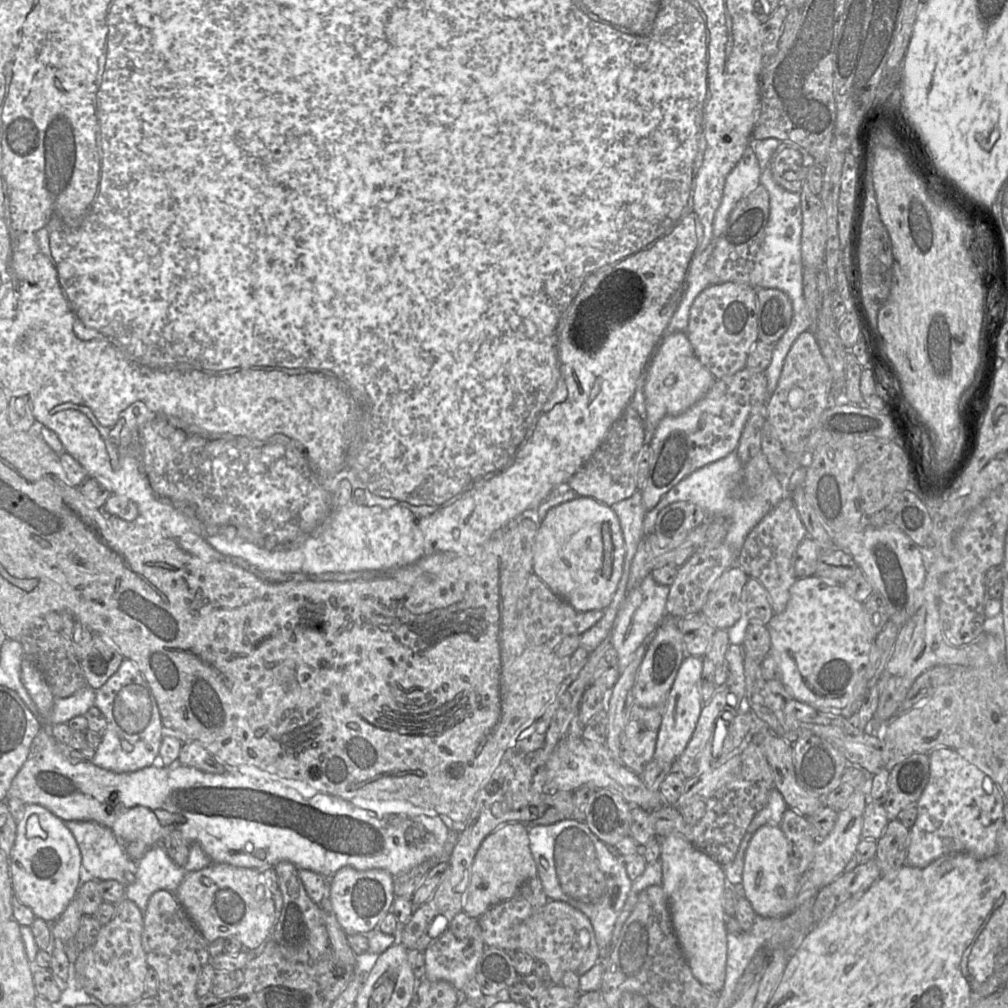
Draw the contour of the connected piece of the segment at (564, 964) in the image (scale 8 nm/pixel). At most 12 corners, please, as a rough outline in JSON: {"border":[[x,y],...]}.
{"border":[[549,900],[519,925],[518,950],[553,984],[599,961],[590,919]]}

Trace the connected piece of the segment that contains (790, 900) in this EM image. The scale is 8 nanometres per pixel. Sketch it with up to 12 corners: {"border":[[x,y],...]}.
{"border":[[777,825],[745,853],[742,886],[755,913],[796,909],[800,876]]}

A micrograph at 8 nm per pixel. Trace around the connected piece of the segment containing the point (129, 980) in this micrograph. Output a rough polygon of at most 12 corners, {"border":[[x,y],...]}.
{"border":[[122,898],[79,950],[79,986],[103,1006],[145,996],[144,914]]}

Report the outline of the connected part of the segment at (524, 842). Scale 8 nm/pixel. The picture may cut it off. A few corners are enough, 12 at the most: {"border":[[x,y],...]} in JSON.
{"border":[[505,823],[474,857],[463,910],[478,919],[538,875],[528,827]]}

